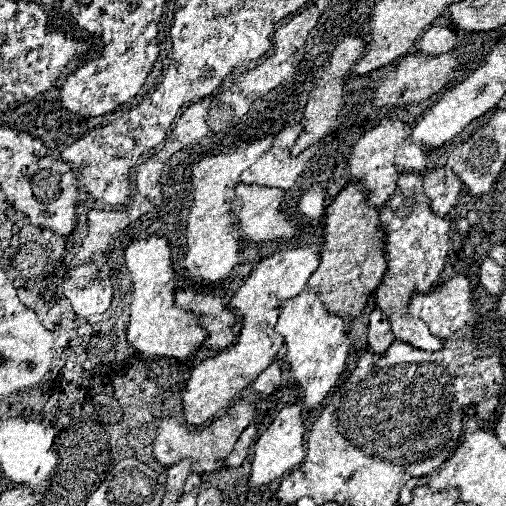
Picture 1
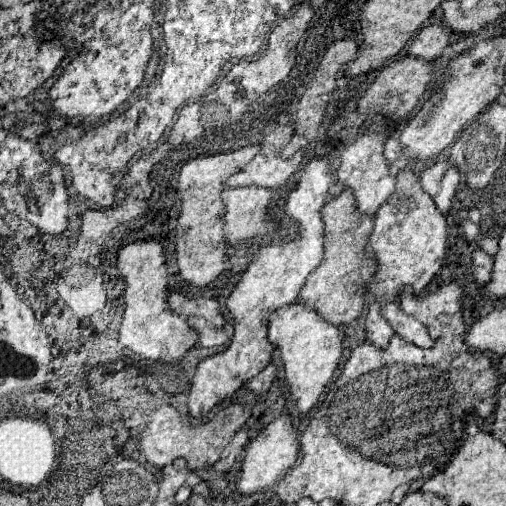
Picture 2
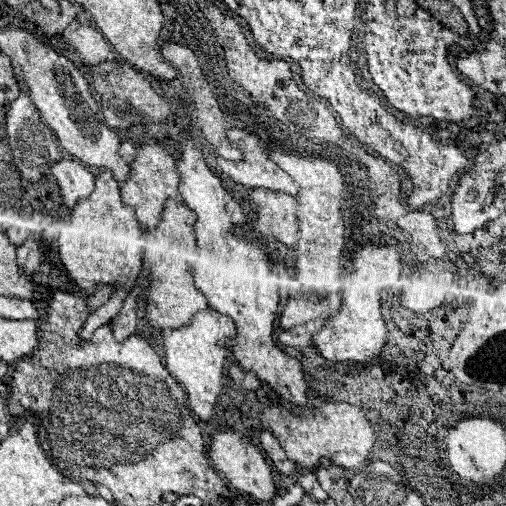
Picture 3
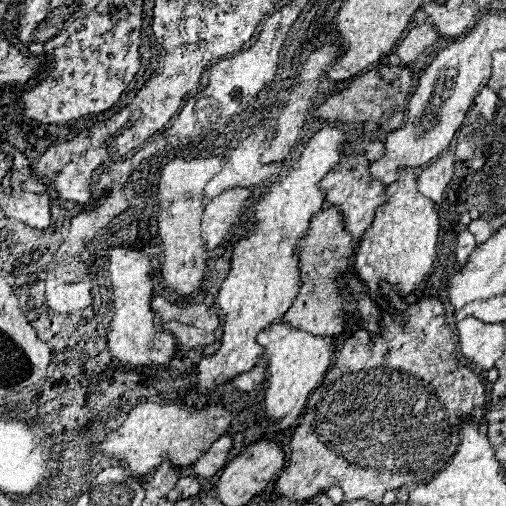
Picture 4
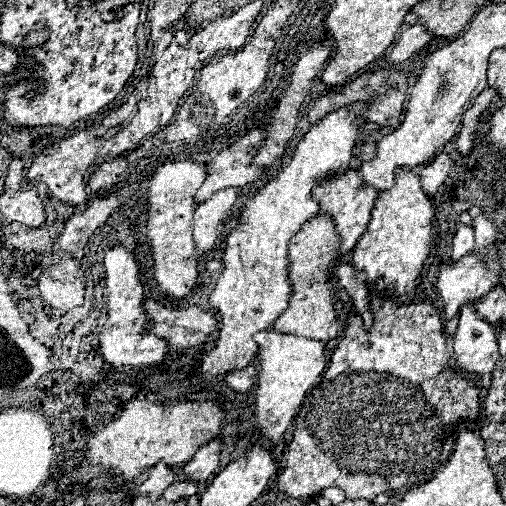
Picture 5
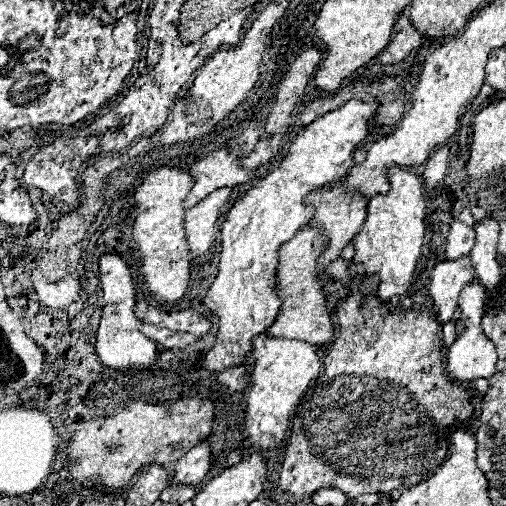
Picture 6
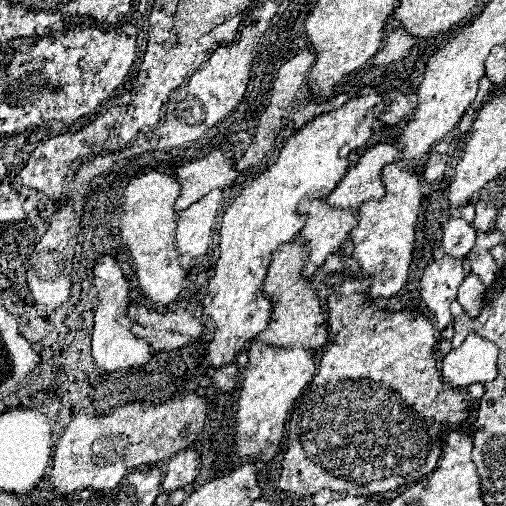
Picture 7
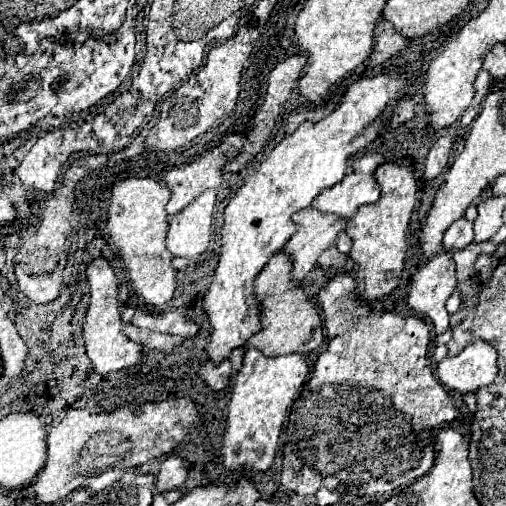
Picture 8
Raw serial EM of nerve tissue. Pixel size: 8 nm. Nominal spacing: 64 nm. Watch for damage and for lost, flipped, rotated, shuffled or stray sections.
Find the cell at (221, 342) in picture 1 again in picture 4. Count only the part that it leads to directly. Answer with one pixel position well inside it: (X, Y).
(188, 336)

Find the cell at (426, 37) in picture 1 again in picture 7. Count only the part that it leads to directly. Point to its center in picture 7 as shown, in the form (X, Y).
(396, 42)

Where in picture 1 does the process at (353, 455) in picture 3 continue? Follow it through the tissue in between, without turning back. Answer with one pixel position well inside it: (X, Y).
(208, 447)

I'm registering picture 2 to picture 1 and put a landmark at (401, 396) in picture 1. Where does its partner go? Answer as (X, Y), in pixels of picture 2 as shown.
(401, 396)

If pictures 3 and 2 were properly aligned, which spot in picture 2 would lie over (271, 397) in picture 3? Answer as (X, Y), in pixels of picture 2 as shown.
(228, 398)

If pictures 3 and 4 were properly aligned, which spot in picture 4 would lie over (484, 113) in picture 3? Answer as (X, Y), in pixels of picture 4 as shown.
(27, 112)

